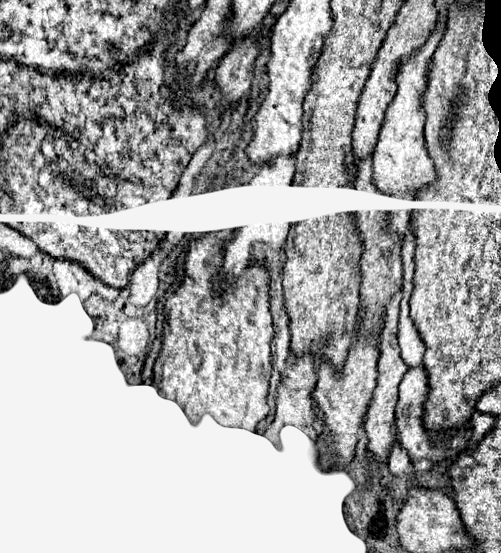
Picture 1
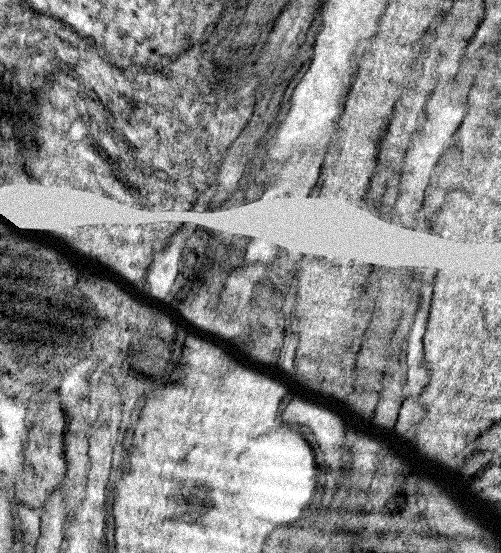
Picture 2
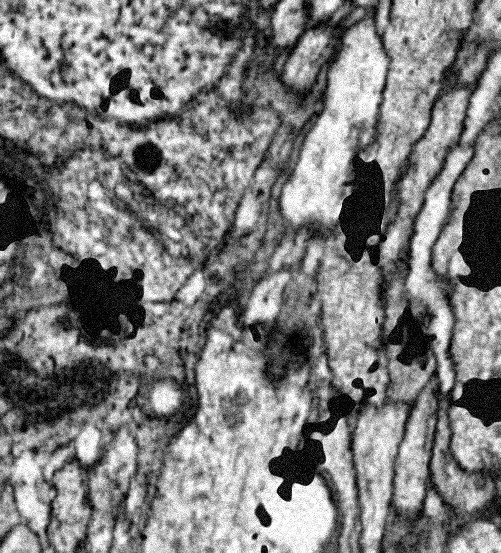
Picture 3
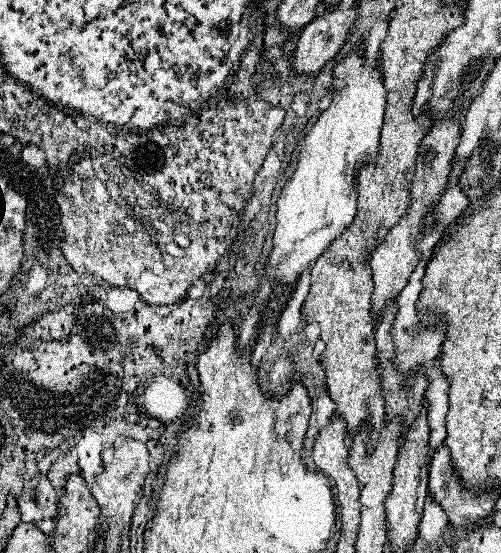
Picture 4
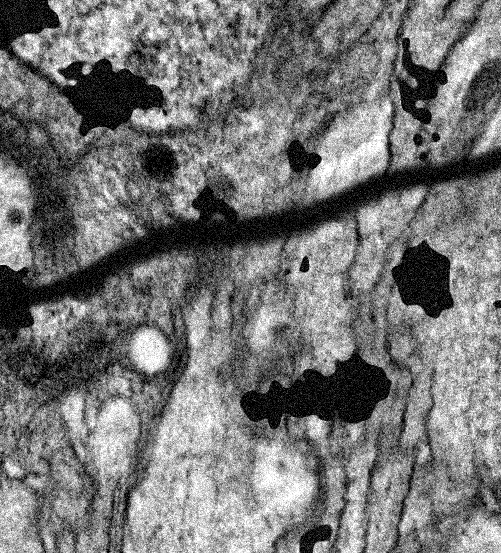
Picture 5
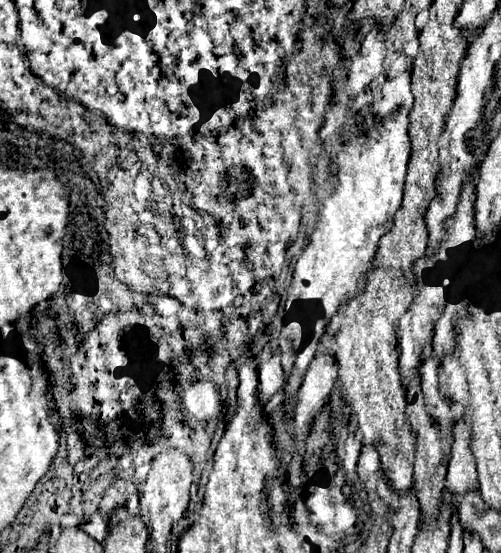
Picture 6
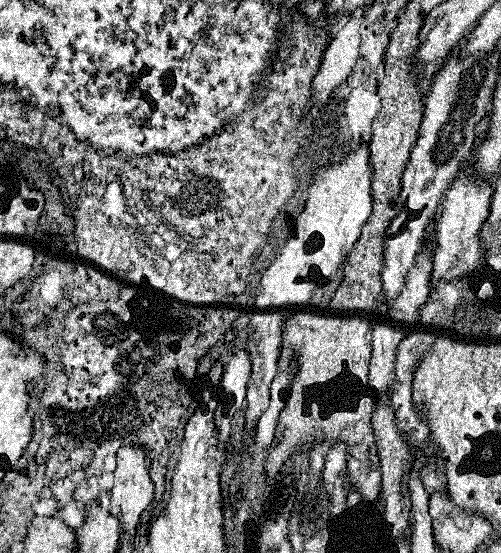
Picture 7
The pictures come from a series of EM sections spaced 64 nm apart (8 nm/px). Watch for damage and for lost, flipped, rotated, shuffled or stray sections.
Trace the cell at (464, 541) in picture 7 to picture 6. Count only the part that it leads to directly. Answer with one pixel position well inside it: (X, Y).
(499, 532)

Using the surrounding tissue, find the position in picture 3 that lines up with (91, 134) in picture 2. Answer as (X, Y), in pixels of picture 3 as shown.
(108, 190)

